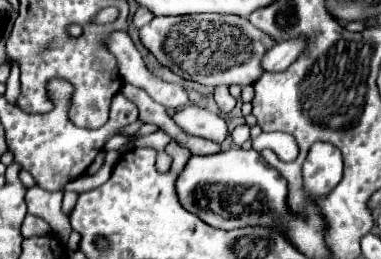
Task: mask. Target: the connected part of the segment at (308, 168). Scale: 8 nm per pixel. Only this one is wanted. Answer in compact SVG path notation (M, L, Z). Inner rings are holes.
M314 143L303 164L304 187L310 198L330 193L342 179L342 153L334 145Z

